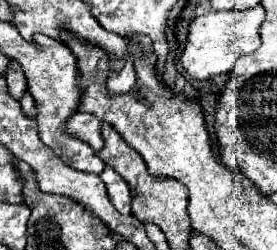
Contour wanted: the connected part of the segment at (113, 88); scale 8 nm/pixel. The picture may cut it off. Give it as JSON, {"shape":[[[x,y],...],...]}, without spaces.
{"shape":[[[132,58],[126,60],[124,68],[116,74],[112,72],[110,78],[108,78],[108,92],[110,94],[124,94],[124,92],[132,92],[134,88],[134,64],[132,64]]]}

